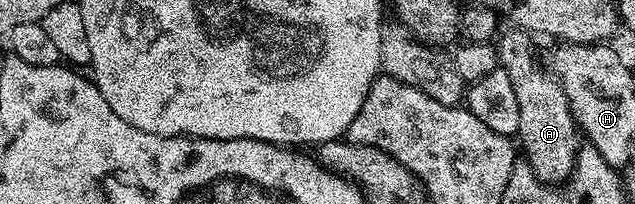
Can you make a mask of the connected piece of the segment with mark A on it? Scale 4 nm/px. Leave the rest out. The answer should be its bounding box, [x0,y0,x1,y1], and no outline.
[495,29,579,185]

